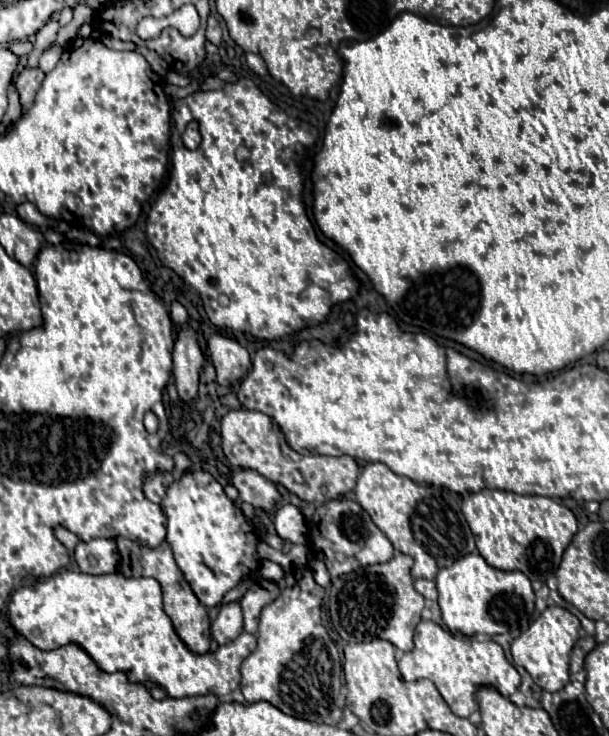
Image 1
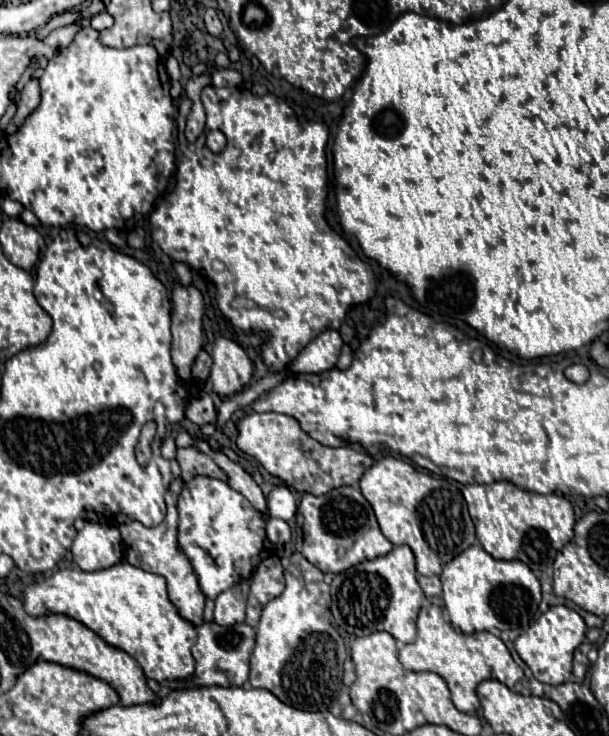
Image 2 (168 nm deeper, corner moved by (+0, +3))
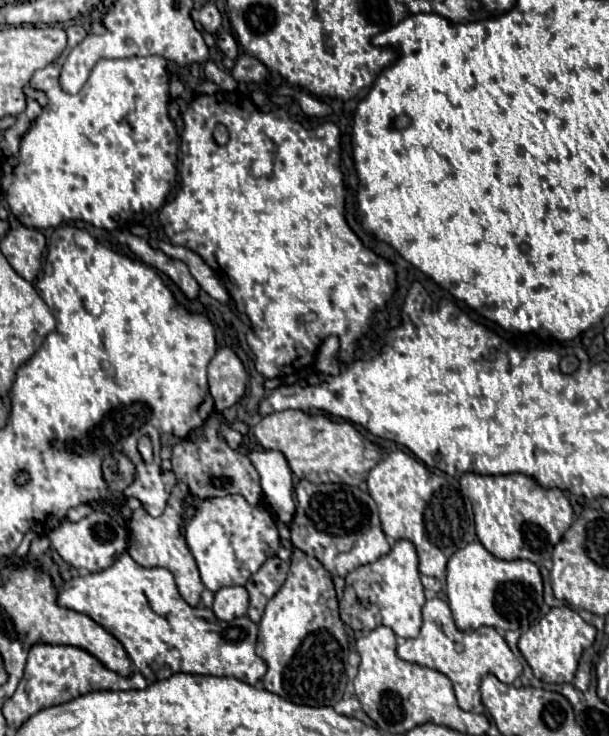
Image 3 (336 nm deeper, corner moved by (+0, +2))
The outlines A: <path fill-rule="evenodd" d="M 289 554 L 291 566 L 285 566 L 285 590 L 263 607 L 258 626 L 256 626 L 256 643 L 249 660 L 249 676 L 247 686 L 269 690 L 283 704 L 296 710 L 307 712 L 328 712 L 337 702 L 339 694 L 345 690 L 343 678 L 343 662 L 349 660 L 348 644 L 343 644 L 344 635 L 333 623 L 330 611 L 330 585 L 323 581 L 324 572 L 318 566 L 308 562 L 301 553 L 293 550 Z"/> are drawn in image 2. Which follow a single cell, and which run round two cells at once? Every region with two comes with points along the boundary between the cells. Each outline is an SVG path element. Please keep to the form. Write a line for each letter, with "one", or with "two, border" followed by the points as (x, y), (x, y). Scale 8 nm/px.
A: one

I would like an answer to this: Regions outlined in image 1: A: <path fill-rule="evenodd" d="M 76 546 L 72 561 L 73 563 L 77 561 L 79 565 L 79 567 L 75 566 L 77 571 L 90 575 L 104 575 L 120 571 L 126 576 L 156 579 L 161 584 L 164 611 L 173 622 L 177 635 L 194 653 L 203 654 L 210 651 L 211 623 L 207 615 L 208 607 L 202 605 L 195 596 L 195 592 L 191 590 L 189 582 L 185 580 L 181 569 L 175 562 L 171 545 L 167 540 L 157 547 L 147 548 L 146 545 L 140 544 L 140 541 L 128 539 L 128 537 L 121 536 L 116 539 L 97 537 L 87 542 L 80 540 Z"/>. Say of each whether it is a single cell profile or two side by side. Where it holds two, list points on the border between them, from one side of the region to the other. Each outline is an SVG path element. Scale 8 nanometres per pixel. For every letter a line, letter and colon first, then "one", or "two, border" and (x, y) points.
A: two, border (116, 539), (115, 543), (119, 554), (119, 570)

